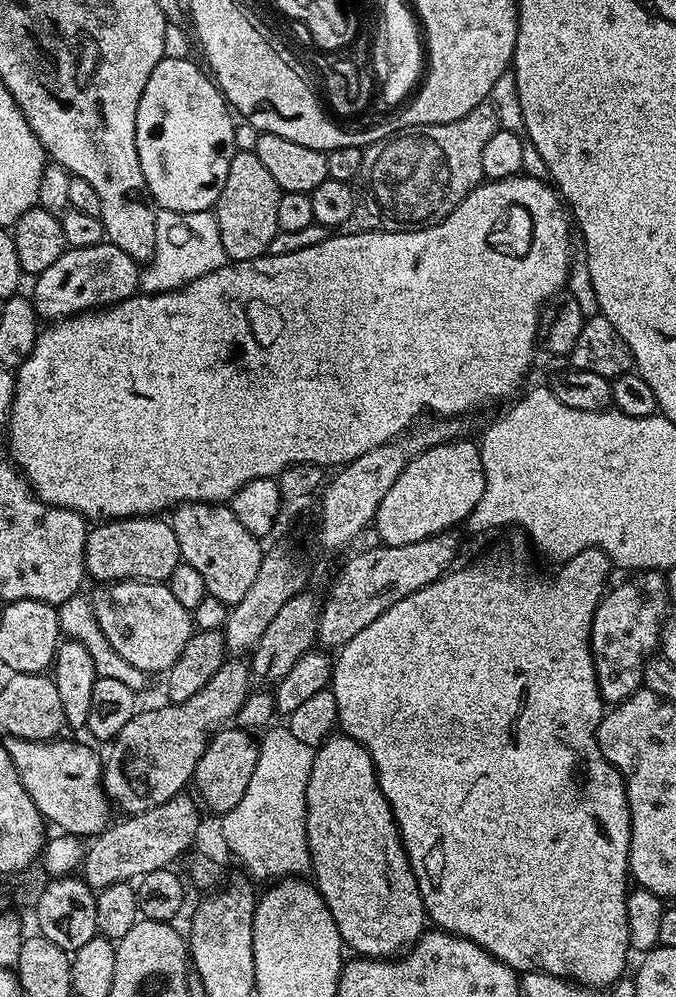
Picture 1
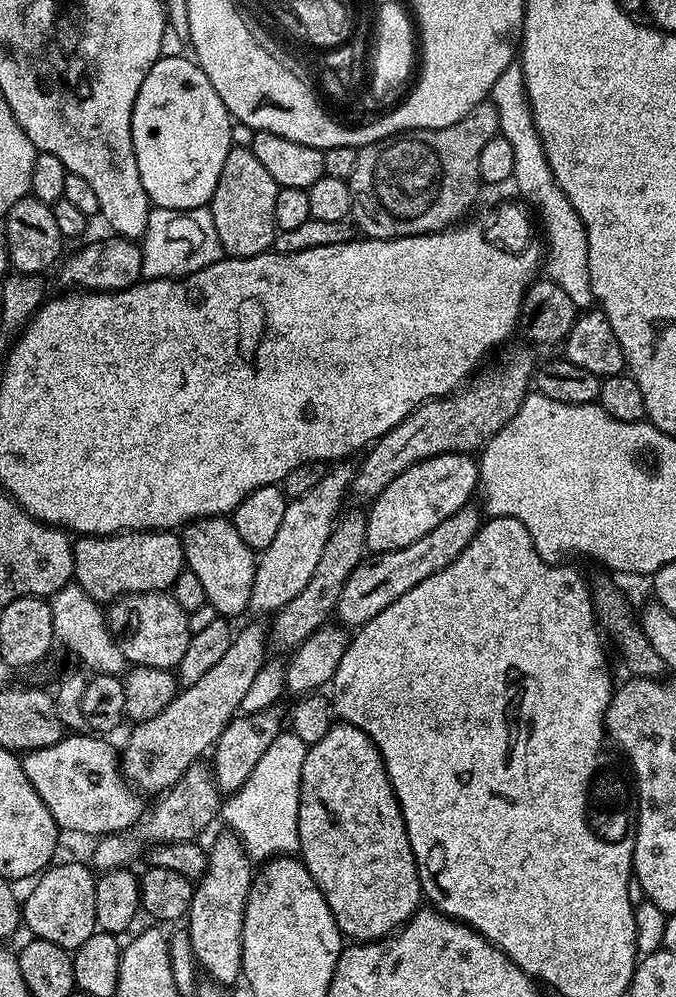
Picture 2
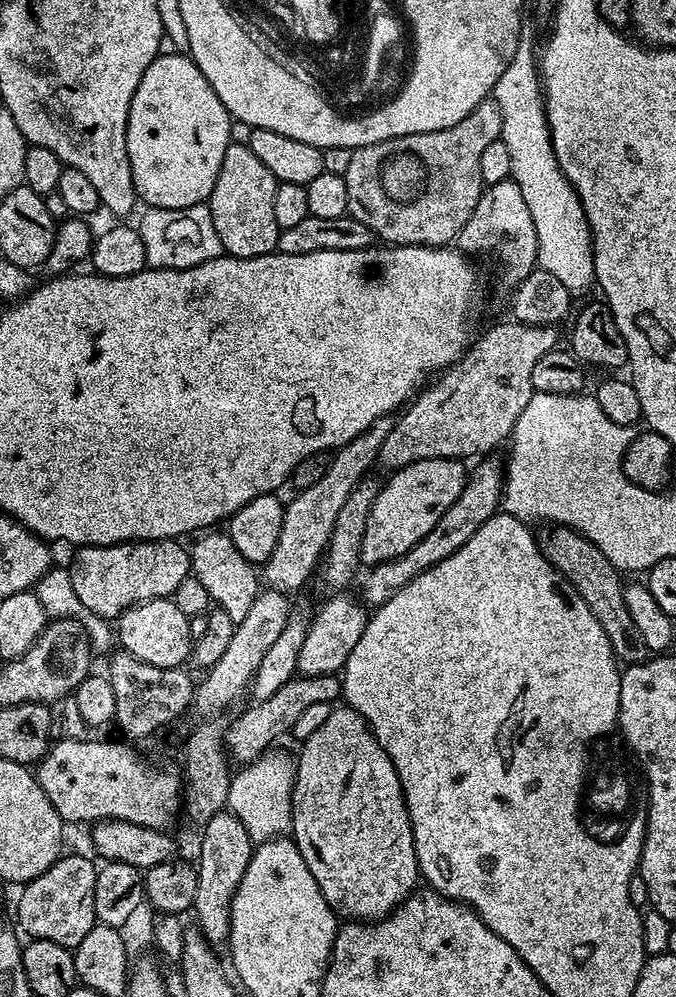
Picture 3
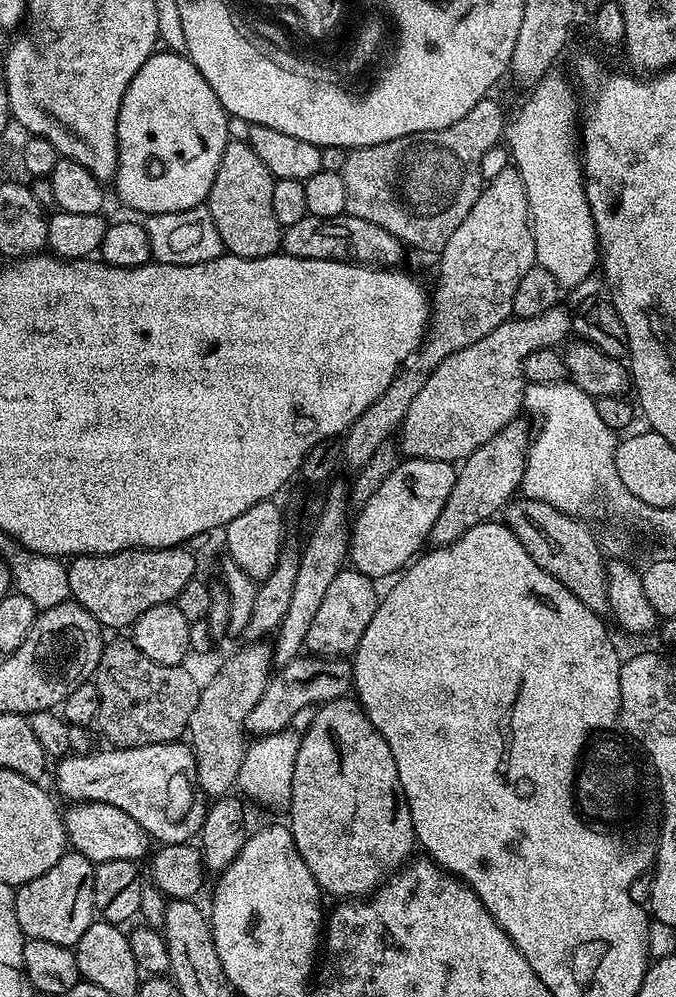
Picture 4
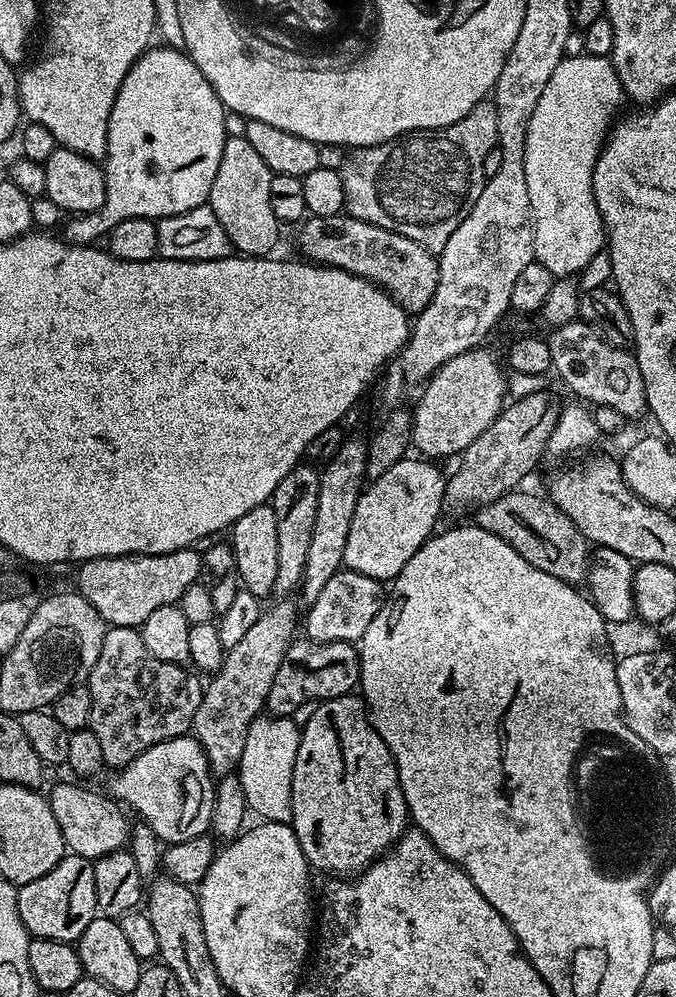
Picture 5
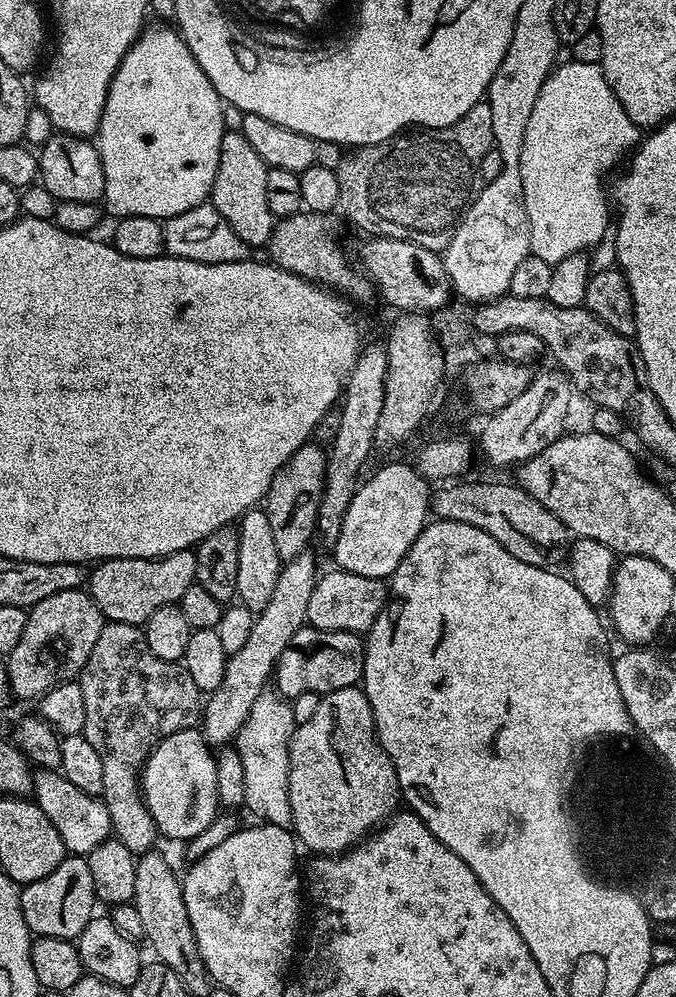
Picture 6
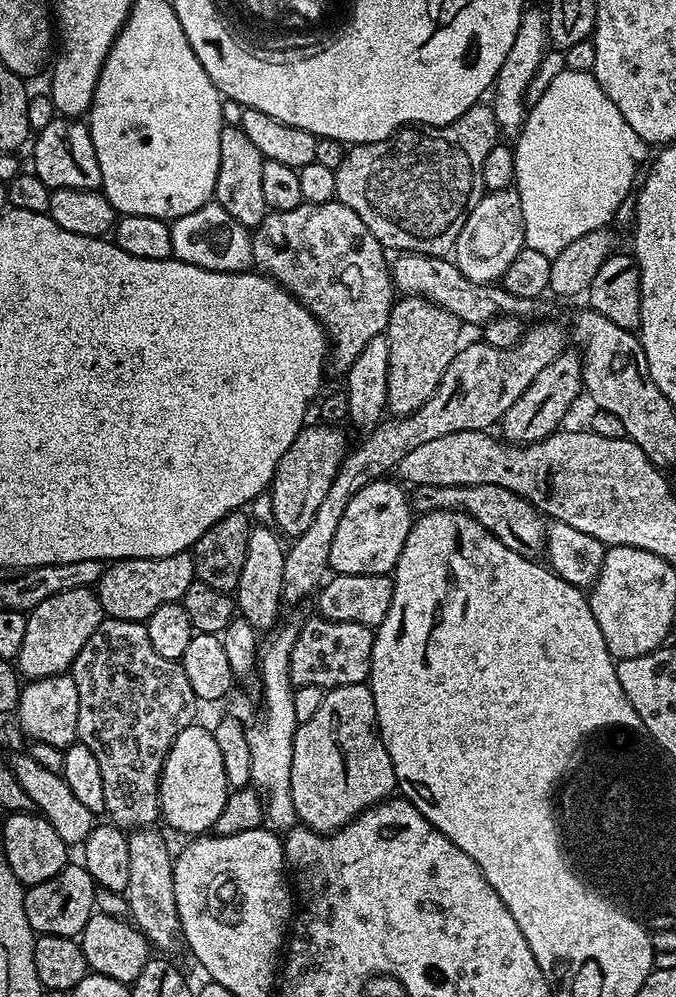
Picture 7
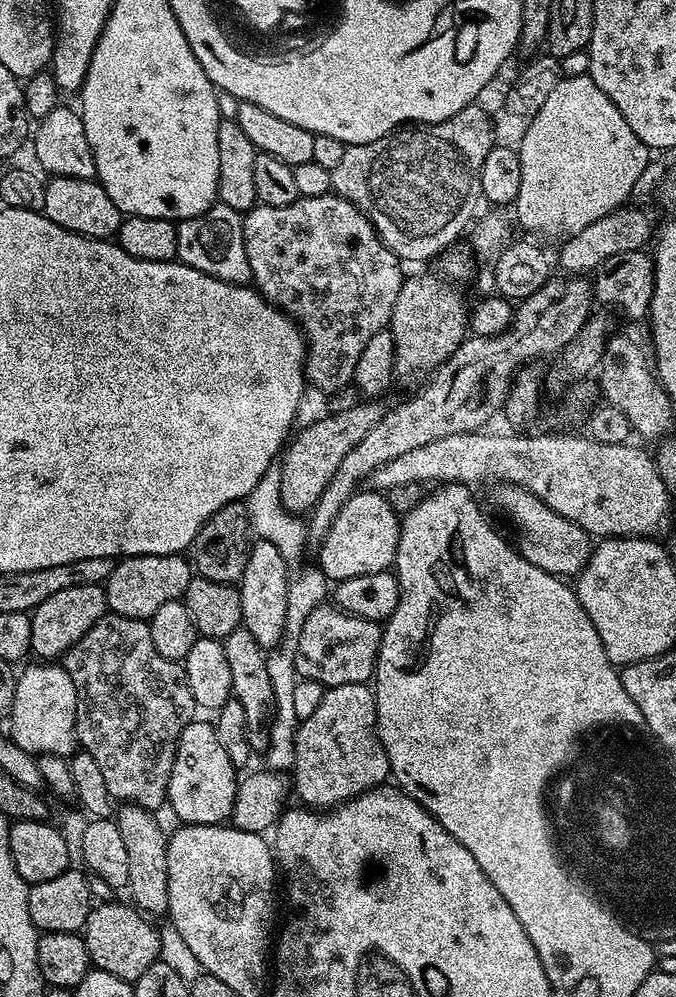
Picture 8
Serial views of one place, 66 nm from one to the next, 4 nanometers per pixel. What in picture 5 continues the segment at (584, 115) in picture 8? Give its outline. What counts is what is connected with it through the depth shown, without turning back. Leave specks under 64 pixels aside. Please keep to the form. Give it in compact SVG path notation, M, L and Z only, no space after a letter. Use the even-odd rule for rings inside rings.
M587 54L565 56L562 62L558 62L558 66L554 66L554 74L550 74L550 82L546 82L546 90L542 90L538 106L534 106L534 114L530 114L530 126L526 126L524 169L526 190L530 190L532 207L534 260L546 266L553 278L575 277L575 272L582 271L599 252L601 255L605 251L606 229L598 210L598 202L594 202L592 179L596 160L617 119L616 111L625 100L624 87L609 57Z

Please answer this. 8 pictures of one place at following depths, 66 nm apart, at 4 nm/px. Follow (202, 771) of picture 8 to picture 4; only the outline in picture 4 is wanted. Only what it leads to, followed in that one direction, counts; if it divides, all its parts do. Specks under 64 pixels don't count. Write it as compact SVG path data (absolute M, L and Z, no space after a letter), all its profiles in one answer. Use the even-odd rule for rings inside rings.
M173 742L137 748L108 746L105 749L105 752L93 750L83 754L68 754L56 768L55 791L60 791L68 802L104 802L118 806L118 810L126 810L126 814L130 814L130 818L134 818L134 822L138 822L138 826L146 829L153 841L161 845L189 843L199 833L206 811L206 800L196 780L196 759L191 747L184 742Z

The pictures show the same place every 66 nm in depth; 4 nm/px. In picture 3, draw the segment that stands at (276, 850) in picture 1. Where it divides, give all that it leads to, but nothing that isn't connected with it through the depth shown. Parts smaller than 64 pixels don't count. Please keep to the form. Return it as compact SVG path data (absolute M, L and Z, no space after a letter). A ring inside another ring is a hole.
M269 750L252 764L245 764L230 782L227 811L233 812L253 842L283 837L292 826L292 791L296 781L296 760L284 752Z

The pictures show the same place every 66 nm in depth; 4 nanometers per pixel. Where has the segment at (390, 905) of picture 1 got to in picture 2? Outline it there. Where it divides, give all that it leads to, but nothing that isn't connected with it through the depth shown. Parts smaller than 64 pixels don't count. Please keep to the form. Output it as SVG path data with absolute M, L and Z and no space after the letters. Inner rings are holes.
M333 723L318 742L310 745L306 762L302 762L298 838L299 859L304 861L306 870L310 870L314 882L318 882L318 890L322 890L330 910L336 915L336 925L349 941L383 940L403 928L421 907L420 875L400 803L379 750L358 726Z

